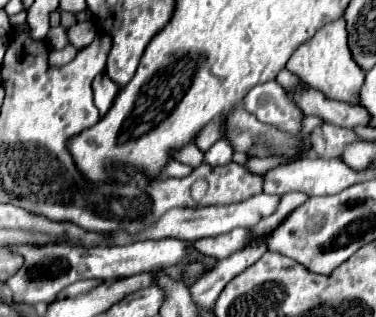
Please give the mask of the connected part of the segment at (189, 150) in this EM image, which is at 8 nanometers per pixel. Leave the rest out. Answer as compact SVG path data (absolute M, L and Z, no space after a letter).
M187 144L185 148L181 148L179 152L173 154L173 160L179 160L191 168L197 168L203 164L203 158L205 158L205 152L201 152L195 144Z

